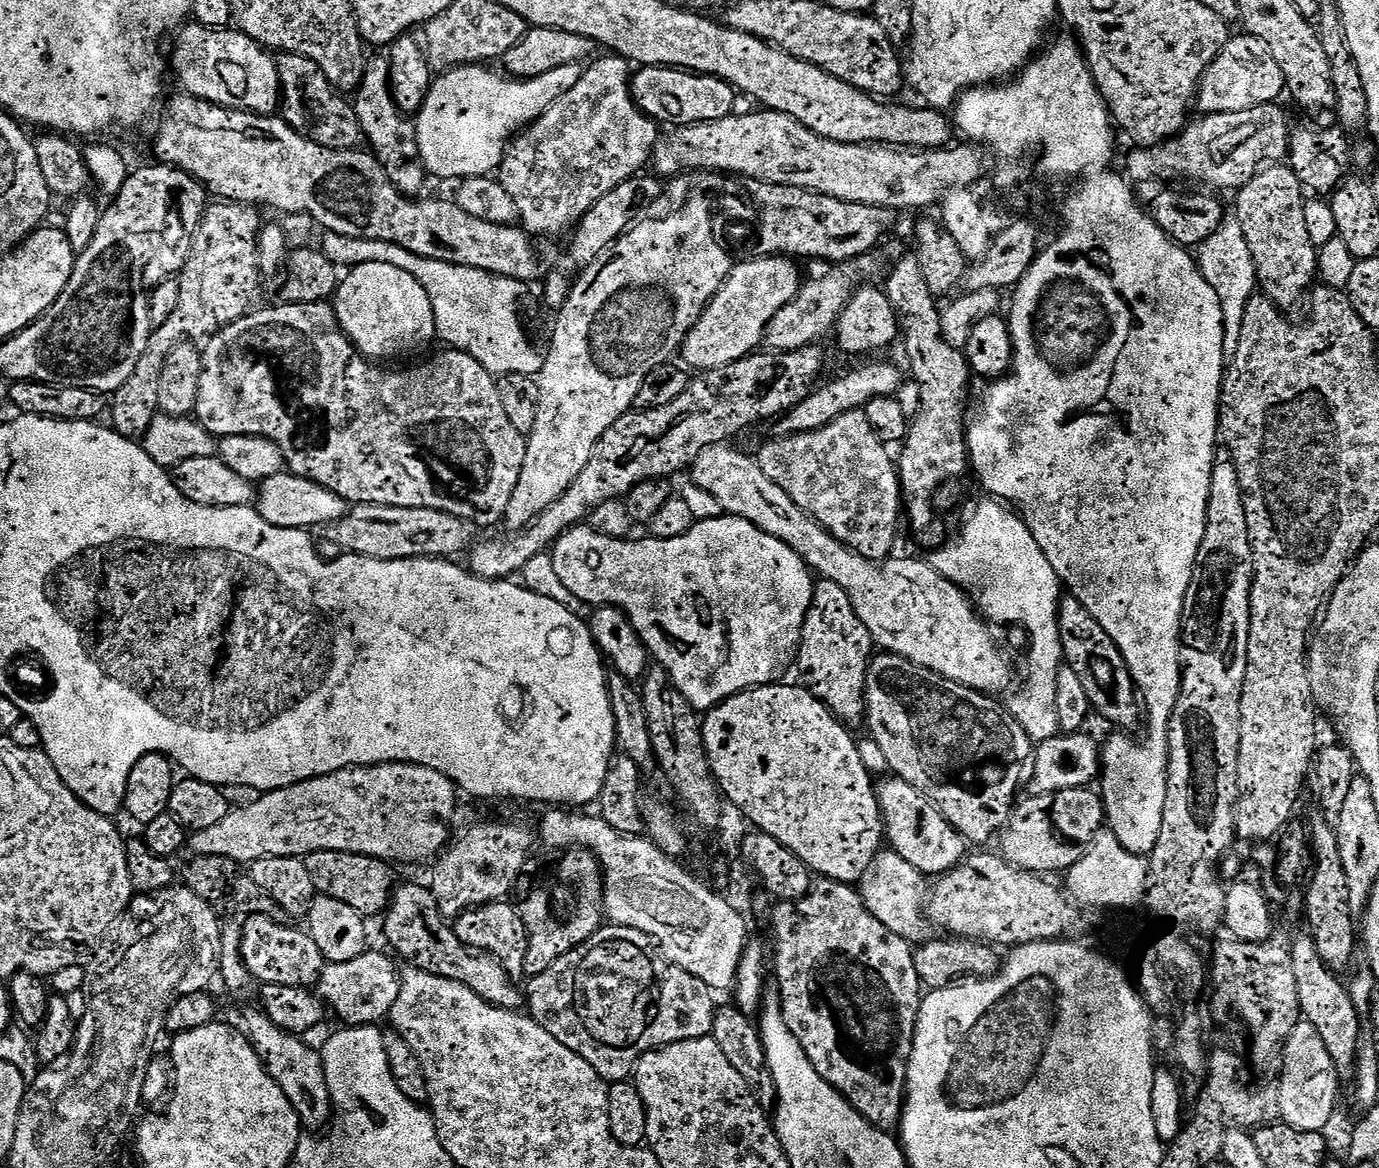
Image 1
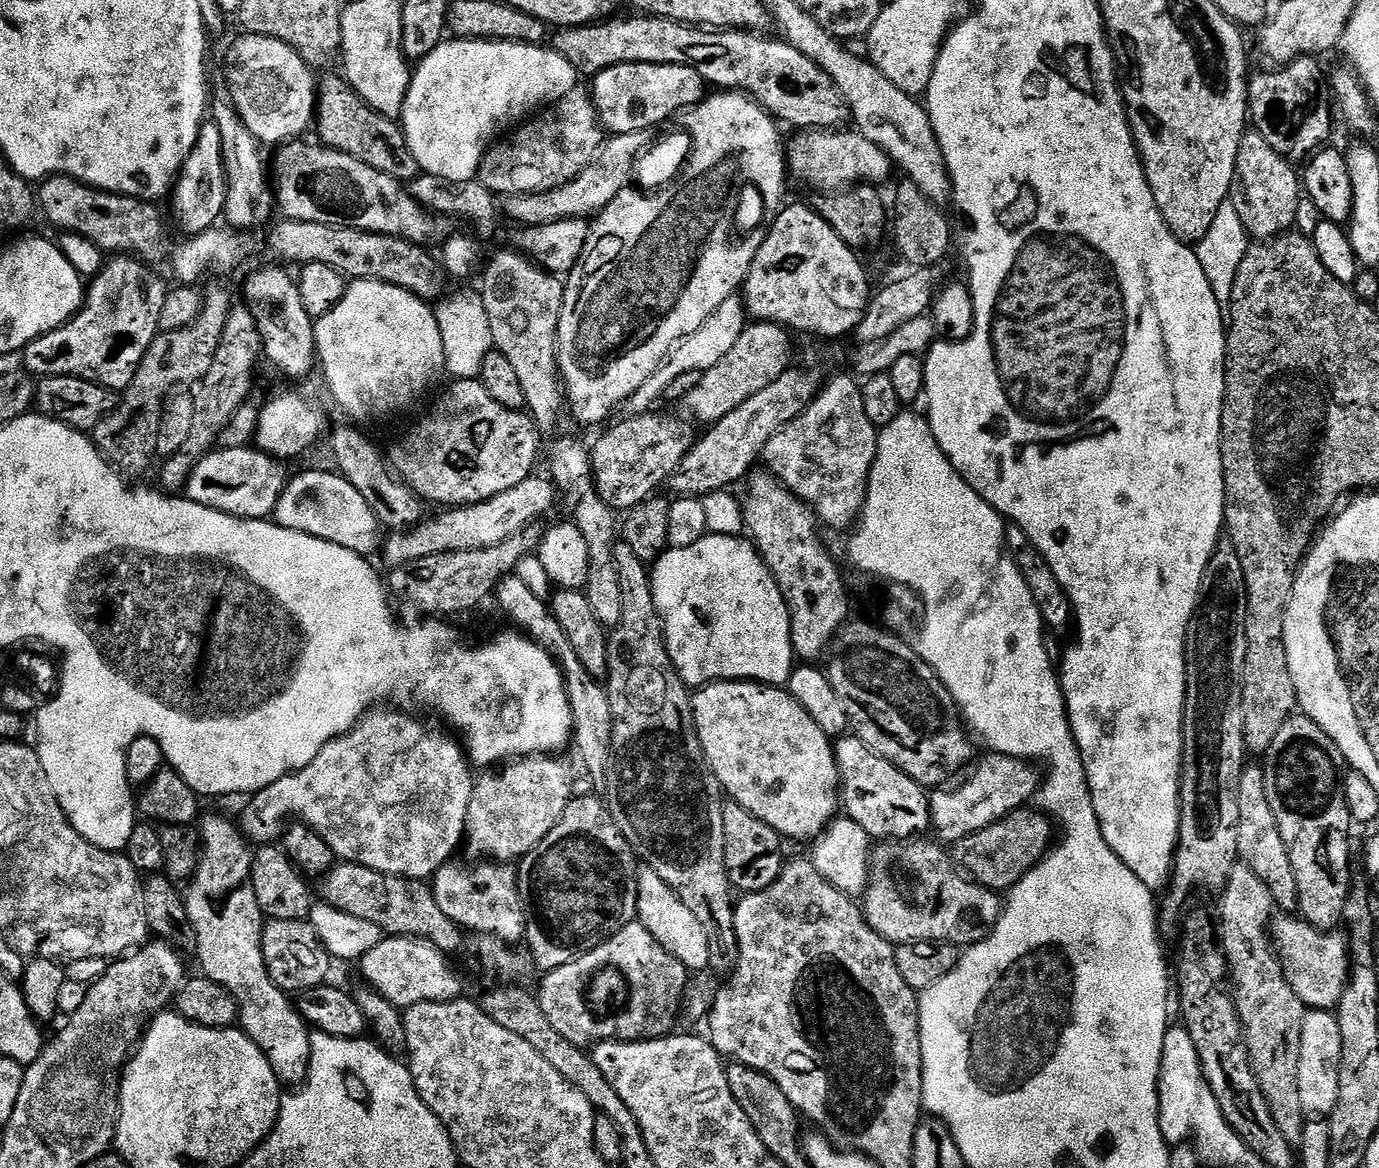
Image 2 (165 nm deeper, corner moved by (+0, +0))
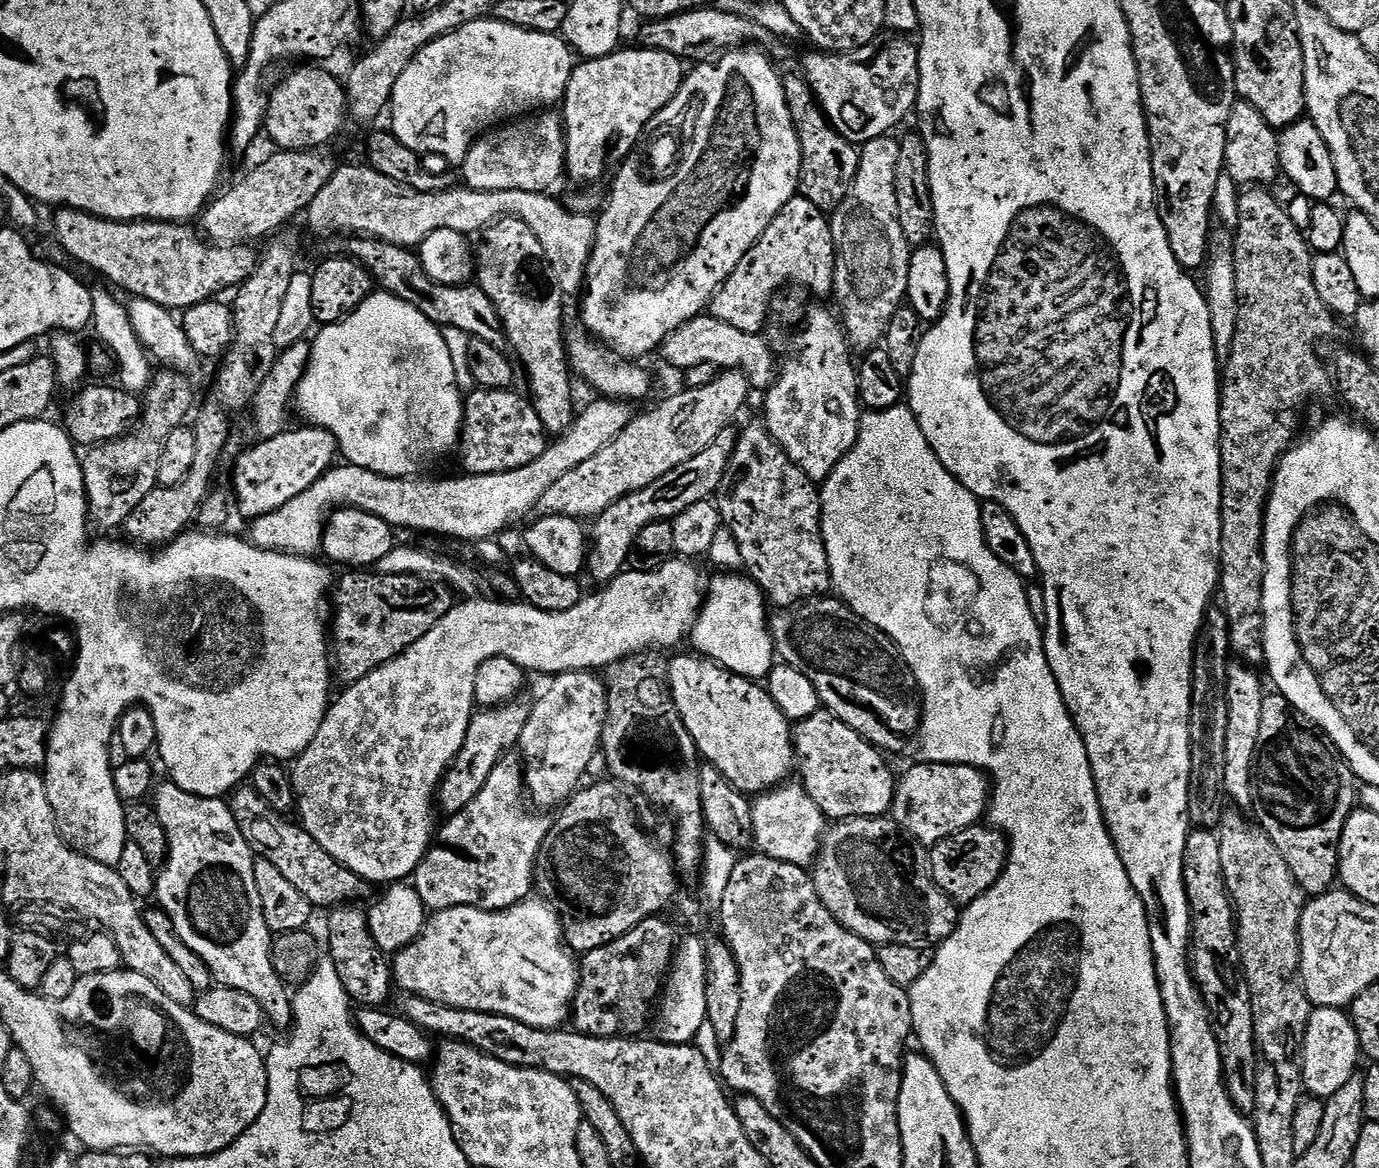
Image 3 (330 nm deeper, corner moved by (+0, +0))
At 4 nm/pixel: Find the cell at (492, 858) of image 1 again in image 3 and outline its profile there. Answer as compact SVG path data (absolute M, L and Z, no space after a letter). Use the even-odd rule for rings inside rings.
M595 671L562 672L548 688L548 693L532 706L526 726L520 735L518 752L524 755L526 765L526 792L533 805L541 804L544 808L563 806L572 799L581 787L582 781L588 776L588 767L593 758L601 751L604 723L608 718L608 685L600 680Z

